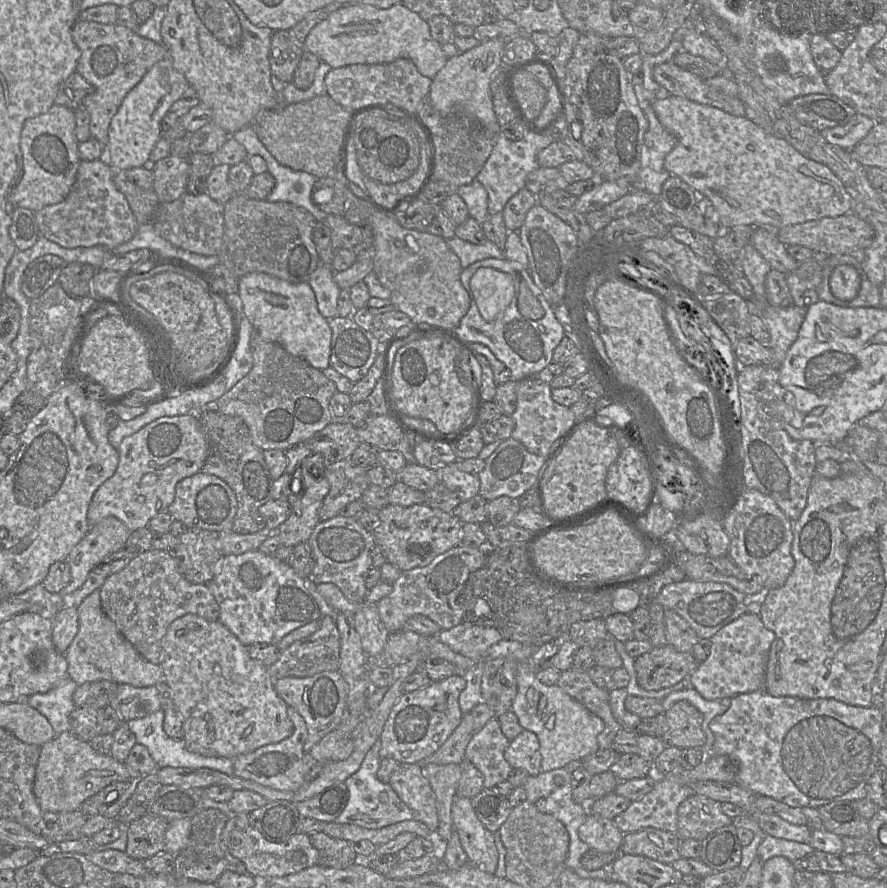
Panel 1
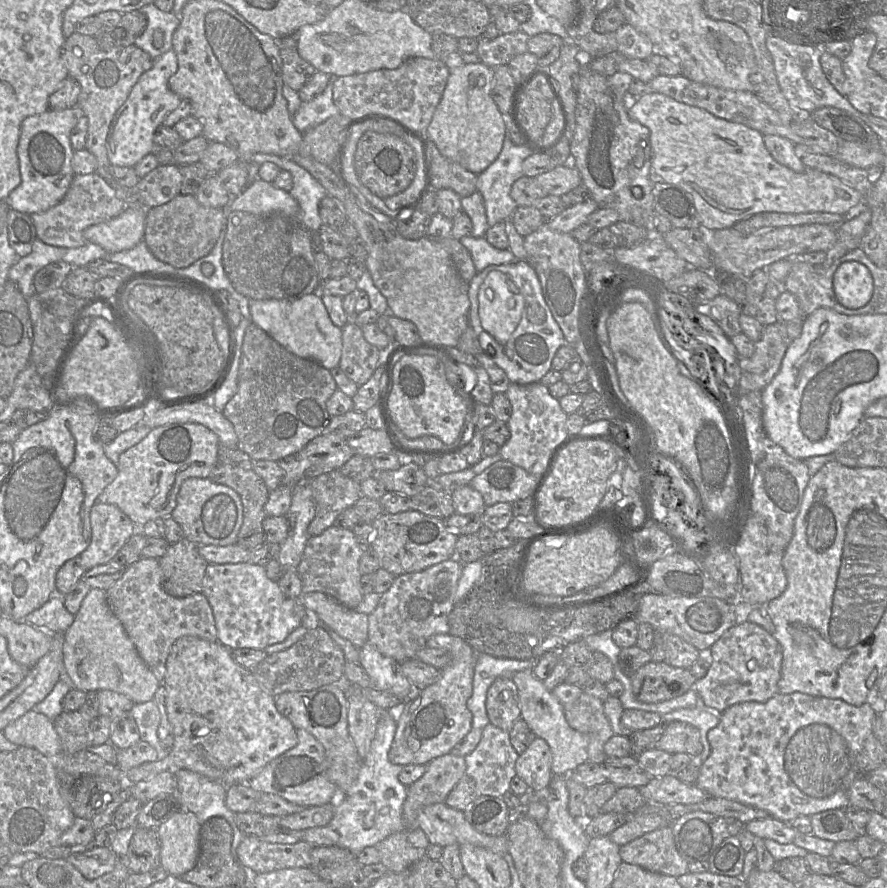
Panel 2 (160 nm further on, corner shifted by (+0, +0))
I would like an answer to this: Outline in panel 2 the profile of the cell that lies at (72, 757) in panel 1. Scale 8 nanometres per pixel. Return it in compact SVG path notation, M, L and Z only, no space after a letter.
M183 636L172 645L166 662L163 681L166 689L166 711L174 734L174 744L168 755L154 762L144 763L122 773L117 765L97 765L83 754L59 753L53 757L57 771L71 775L91 774L105 777L123 777L127 785L148 780L159 773L186 769L206 776L229 787L247 783L273 759L298 743L296 728L276 708L275 697L257 681L252 671L235 662L232 651L220 642L211 642L195 636Z

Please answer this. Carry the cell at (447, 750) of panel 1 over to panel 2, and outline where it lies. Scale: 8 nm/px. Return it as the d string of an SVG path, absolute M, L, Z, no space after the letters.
M451 753L429 762L424 775L407 788L402 808L404 830L418 827L418 815L424 807L445 802L451 790L465 775L465 770L465 757Z

